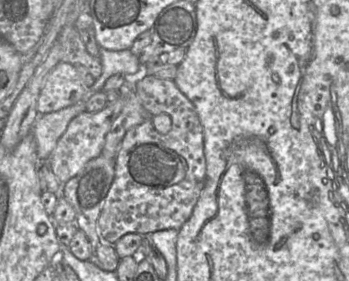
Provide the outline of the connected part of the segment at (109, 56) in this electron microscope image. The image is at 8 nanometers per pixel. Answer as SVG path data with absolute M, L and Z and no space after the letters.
M99 48L99 58L102 63L102 73L89 89L90 93L102 91L106 80L113 75L122 74L126 77L126 81L130 82L131 79L143 74L143 66L138 56L134 55L129 49L112 51Z

